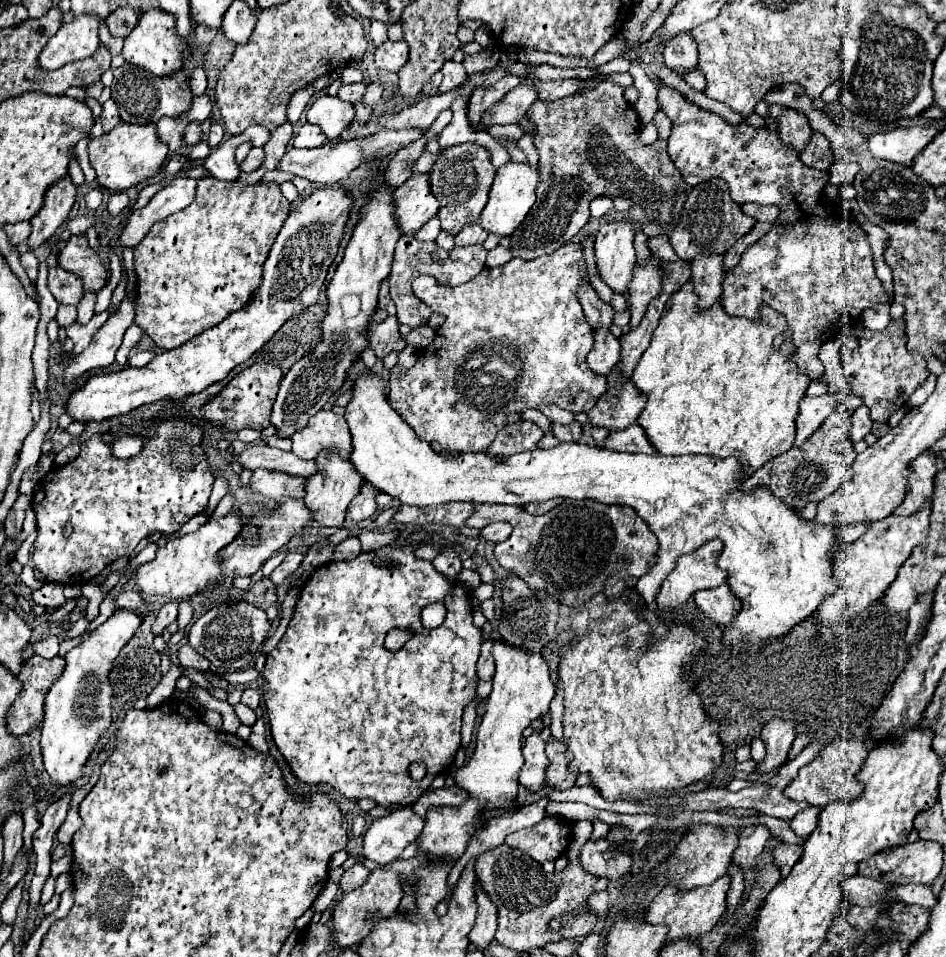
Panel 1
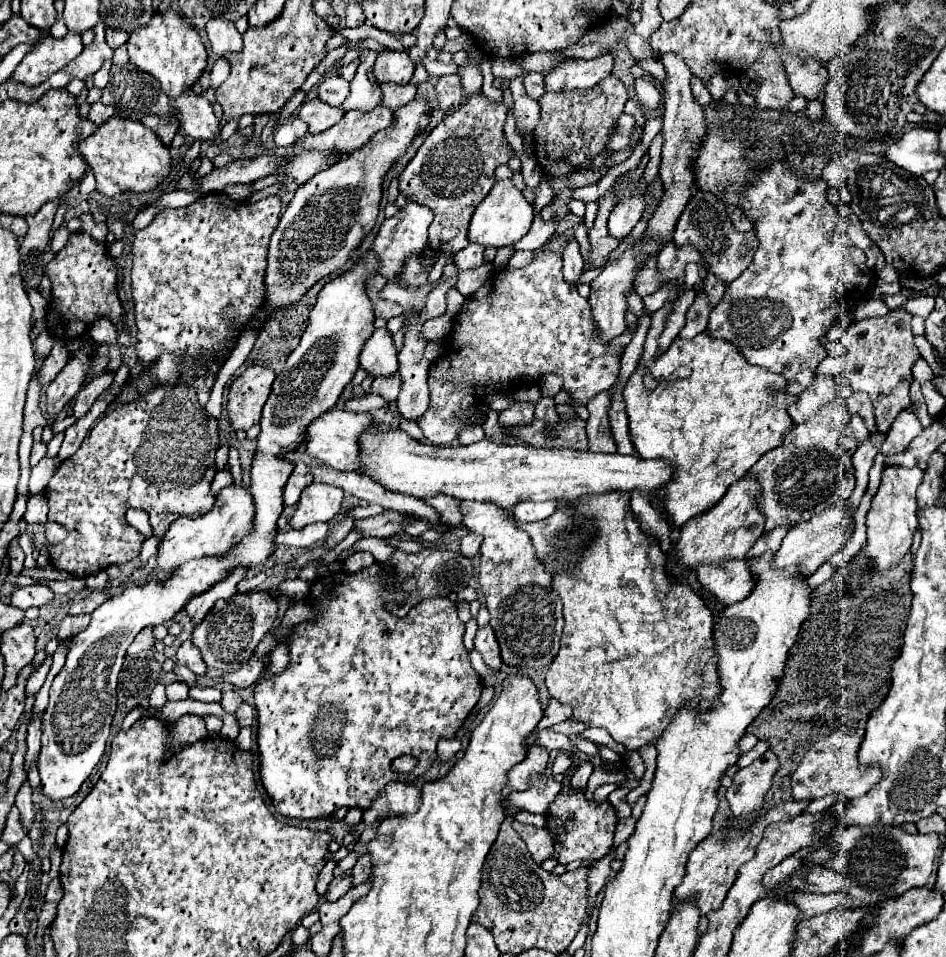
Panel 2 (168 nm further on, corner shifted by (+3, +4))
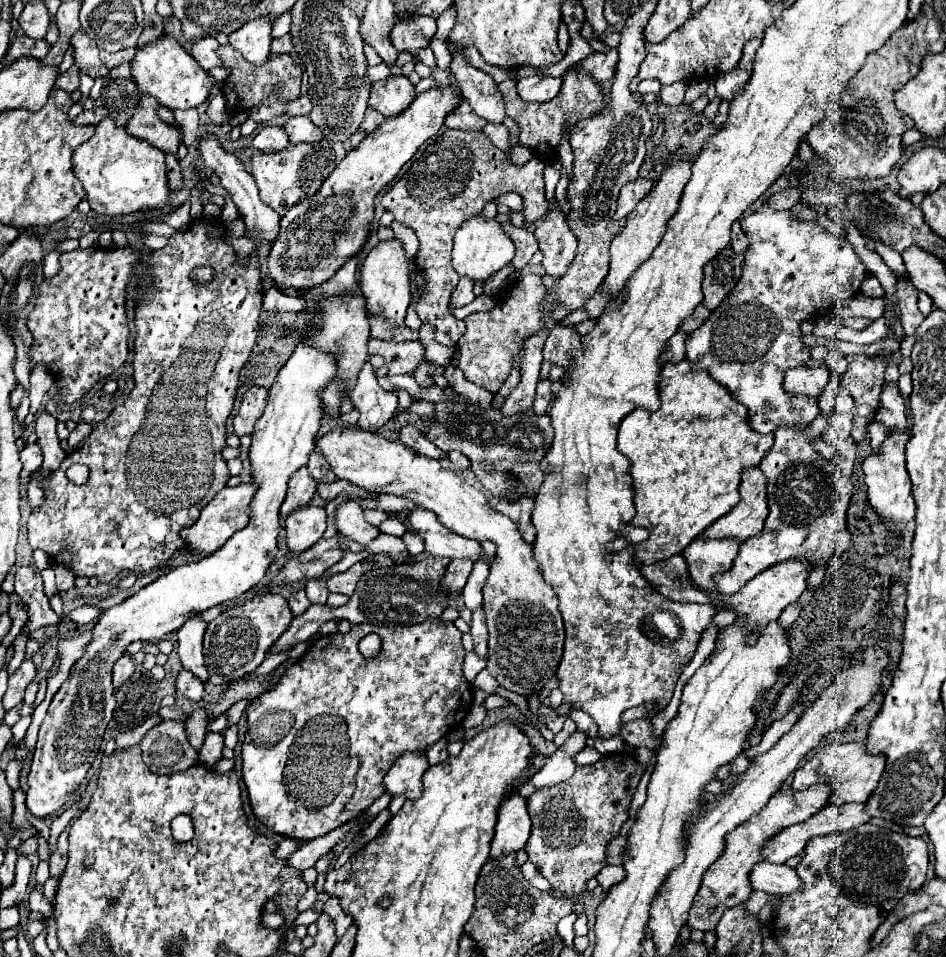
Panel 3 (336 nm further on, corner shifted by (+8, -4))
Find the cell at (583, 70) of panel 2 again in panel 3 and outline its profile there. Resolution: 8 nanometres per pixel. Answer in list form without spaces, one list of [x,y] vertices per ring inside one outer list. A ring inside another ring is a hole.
[[[612,48],[606,54],[592,52],[588,58],[580,60],[576,64],[576,68],[572,68],[572,70],[584,70],[586,74],[592,74],[592,78],[596,78],[596,82],[606,82],[614,76],[616,62],[618,62],[618,52],[616,52],[616,48]]]

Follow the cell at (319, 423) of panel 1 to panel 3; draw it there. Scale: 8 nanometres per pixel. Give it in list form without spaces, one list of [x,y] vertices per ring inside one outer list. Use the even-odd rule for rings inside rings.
[[[340,426],[316,440],[320,452],[336,478],[348,480],[368,492],[396,494],[416,502],[420,508],[432,510],[444,526],[474,538],[478,542],[490,540],[498,546],[496,562],[490,564],[490,574],[482,588],[484,614],[488,622],[488,672],[506,690],[520,696],[530,696],[556,674],[564,646],[564,626],[558,612],[558,596],[544,582],[538,564],[532,558],[532,544],[526,544],[516,524],[492,510],[486,490],[468,470],[462,474],[444,470],[438,460],[414,454],[402,442],[388,440],[376,432],[360,430],[356,426]]]

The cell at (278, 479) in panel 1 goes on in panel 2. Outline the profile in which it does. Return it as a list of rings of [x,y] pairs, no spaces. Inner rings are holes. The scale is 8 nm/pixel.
[[[299,462],[299,464],[295,466],[295,470],[293,470],[293,474],[291,474],[285,490],[283,490],[285,506],[295,506],[295,504],[299,502],[301,492],[303,492],[311,482],[313,482],[313,474],[311,474],[309,466],[303,464],[303,462]]]

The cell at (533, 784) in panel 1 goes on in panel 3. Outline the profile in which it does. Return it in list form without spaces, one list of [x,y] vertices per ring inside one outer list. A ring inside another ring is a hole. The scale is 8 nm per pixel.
[[[518,790],[508,792],[496,822],[496,836],[492,840],[490,858],[500,858],[510,852],[518,852],[526,846],[530,836],[530,816],[528,816],[528,800],[520,796]]]

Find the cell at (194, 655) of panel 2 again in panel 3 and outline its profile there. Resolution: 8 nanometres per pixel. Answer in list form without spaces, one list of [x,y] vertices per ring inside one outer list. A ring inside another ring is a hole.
[[[180,670],[178,680],[176,680],[176,688],[188,700],[200,700],[202,694],[204,694],[204,684],[190,670]]]

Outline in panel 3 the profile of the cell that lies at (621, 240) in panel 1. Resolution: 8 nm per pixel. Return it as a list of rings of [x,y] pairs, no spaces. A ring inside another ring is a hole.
[[[638,178],[630,184],[626,184],[622,190],[620,190],[620,196],[618,196],[618,208],[616,208],[616,214],[612,218],[620,220],[620,218],[626,218],[634,208],[636,204],[652,190],[654,182],[648,180],[648,178]]]

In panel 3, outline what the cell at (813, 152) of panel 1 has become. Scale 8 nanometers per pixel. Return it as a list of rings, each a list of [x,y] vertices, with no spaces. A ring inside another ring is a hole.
[[[788,186],[780,192],[776,192],[774,196],[768,198],[768,202],[776,208],[776,210],[788,210],[792,208],[794,204],[798,204],[802,198],[802,188],[794,188],[794,186]]]

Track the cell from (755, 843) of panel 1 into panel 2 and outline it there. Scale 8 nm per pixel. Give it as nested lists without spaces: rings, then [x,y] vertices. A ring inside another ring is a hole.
[[[765,752],[761,760],[755,760],[751,766],[741,768],[733,776],[733,784],[725,796],[737,818],[749,820],[761,814],[765,794],[771,788],[771,778],[777,770],[777,756],[773,752]]]

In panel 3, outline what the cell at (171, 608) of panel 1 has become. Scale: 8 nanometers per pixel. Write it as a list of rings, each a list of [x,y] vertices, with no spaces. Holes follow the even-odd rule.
[[[124,654],[116,664],[114,664],[114,686],[118,688],[126,678],[130,678],[130,674],[134,672],[136,664],[132,660],[130,654]]]

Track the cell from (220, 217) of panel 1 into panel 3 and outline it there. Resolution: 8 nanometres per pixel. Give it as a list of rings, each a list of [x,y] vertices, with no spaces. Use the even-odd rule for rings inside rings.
[[[198,218],[192,220],[192,224],[188,226],[188,230],[178,230],[168,238],[168,244],[162,250],[154,250],[150,252],[150,262],[148,262],[148,270],[150,270],[150,278],[152,278],[152,286],[138,286],[138,290],[142,292],[142,296],[136,300],[136,340],[134,340],[134,360],[132,360],[132,368],[134,368],[134,390],[130,392],[130,396],[126,398],[128,402],[116,406],[108,420],[100,422],[94,426],[92,434],[84,440],[84,444],[80,448],[76,448],[72,454],[68,454],[60,466],[60,470],[56,470],[50,478],[50,486],[46,488],[44,496],[46,502],[34,510],[34,514],[28,518],[28,544],[36,550],[44,550],[54,564],[62,564],[64,568],[68,568],[74,576],[86,576],[92,578],[96,576],[100,582],[110,582],[116,578],[116,574],[120,574],[122,570],[132,570],[136,574],[140,572],[150,572],[152,568],[158,568],[162,562],[166,562],[176,550],[180,550],[184,546],[182,538],[180,538],[180,530],[184,526],[190,526],[196,522],[198,512],[226,486],[228,482],[228,470],[226,470],[226,460],[222,458],[222,448],[226,446],[226,418],[232,412],[232,404],[234,404],[234,396],[236,396],[236,388],[238,388],[238,374],[240,368],[244,366],[244,362],[248,360],[250,352],[252,352],[252,336],[256,332],[258,336],[258,316],[260,316],[260,306],[262,306],[262,298],[264,298],[264,280],[260,274],[260,260],[258,260],[258,250],[254,250],[248,258],[246,264],[242,264],[238,260],[238,254],[234,252],[232,244],[226,242],[226,230],[220,218]],[[198,266],[210,266],[214,270],[214,278],[206,284],[198,284],[190,278],[190,274],[198,268]],[[82,462],[90,468],[90,478],[86,484],[82,486],[72,486],[72,482],[66,478],[66,468],[70,464]]]

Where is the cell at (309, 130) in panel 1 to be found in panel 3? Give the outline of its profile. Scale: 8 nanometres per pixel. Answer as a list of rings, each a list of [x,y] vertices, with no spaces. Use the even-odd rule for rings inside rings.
[[[264,126],[252,142],[252,146],[260,152],[284,150],[284,146],[288,146],[288,144],[290,144],[288,134],[284,134],[284,128],[280,128],[280,126]]]

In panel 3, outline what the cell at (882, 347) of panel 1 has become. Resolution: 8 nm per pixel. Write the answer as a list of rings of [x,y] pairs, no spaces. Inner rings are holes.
[[[902,352],[890,356],[866,356],[866,354],[848,354],[848,370],[842,378],[846,390],[854,398],[854,430],[852,436],[856,442],[862,442],[868,434],[868,422],[876,408],[880,408],[880,390],[884,386],[884,372],[888,364],[900,364]]]

